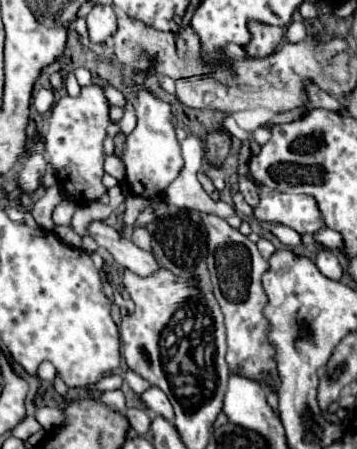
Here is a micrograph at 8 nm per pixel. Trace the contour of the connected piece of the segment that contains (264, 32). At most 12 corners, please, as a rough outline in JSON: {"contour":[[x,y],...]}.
{"contour":[[251,22],[249,56],[269,56],[285,36],[279,26]]}

